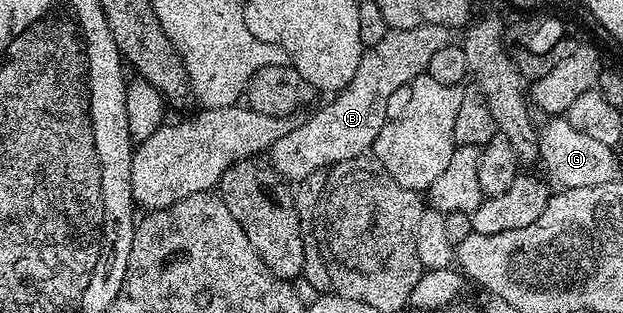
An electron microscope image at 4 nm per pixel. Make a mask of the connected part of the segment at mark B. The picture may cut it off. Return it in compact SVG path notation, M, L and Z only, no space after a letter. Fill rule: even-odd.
M417 26L414 30L390 30L375 46L369 47L360 60L360 68L356 68L356 76L342 90L333 95L334 98L327 106L322 106L313 115L307 117L300 128L289 132L286 136L276 140L268 151L269 165L287 183L303 182L308 176L325 171L327 167L335 166L338 162L361 158L373 147L376 136L380 136L380 128L388 120L390 97L401 91L414 78L423 77L427 73L429 61L440 48L444 48L451 41L451 31L445 26Z

